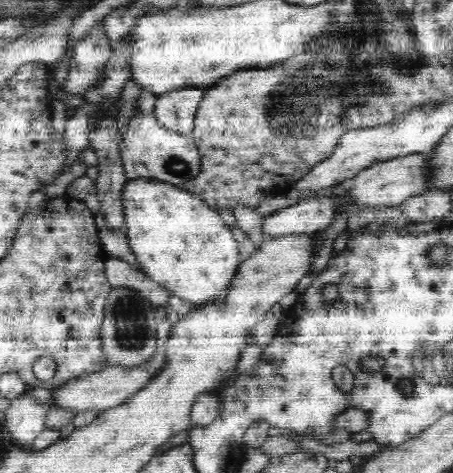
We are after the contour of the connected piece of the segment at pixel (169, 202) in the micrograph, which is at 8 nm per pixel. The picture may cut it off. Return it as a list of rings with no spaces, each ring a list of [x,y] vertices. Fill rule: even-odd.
[[[136,182],[127,183],[124,193],[124,214],[125,214],[125,229],[127,231],[127,237],[130,248],[134,255],[137,257],[140,269],[152,281],[159,283],[162,287],[165,287],[172,296],[179,298],[182,301],[188,302],[191,308],[202,308],[205,306],[220,306],[227,302],[227,297],[231,293],[232,283],[235,281],[236,275],[239,274],[239,269],[243,265],[242,259],[240,259],[240,245],[232,233],[232,228],[229,228],[224,220],[220,217],[220,213],[217,210],[208,207],[205,203],[202,203],[200,199],[182,191],[179,187],[168,185],[167,183],[158,182]]]

